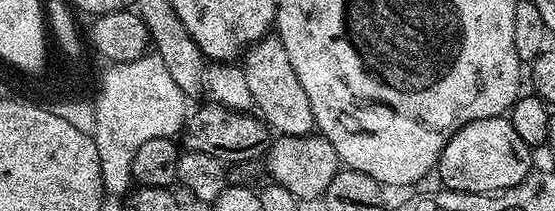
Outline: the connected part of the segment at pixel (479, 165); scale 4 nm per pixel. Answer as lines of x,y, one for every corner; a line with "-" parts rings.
508,117
488,118
468,122
443,148
435,167
441,186
461,194
493,194
519,185
534,169
534,151
515,132

